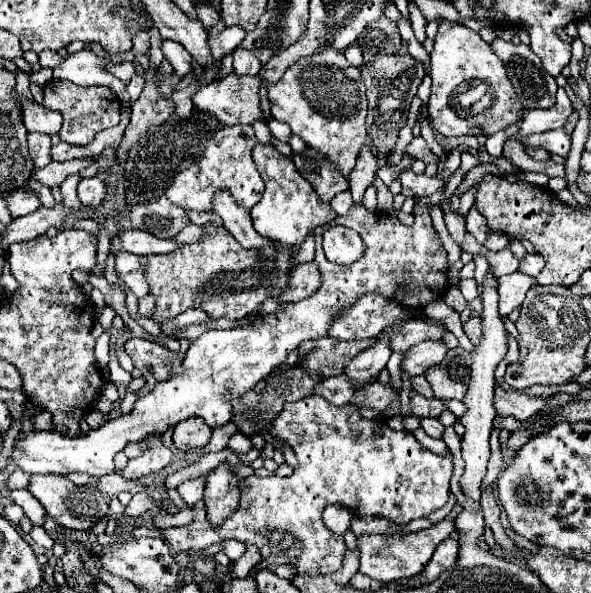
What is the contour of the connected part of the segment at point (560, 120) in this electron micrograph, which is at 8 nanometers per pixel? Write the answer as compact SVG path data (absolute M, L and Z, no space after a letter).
M559 89L557 91L557 101L551 109L527 109L523 121L521 121L521 127L519 131L509 137L511 141L519 141L521 145L525 145L527 137L535 135L535 133L541 133L541 131L549 131L553 127L563 127L569 113L571 113L571 101L565 93L565 89Z

